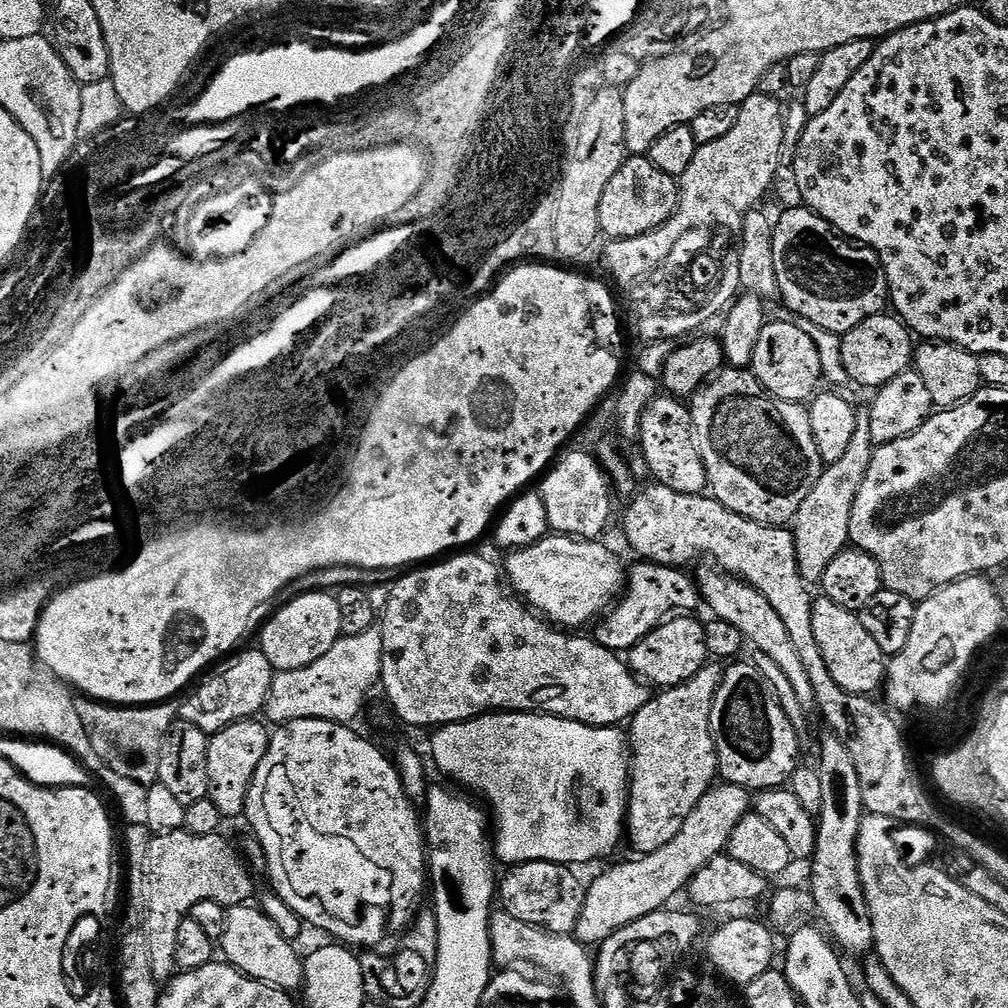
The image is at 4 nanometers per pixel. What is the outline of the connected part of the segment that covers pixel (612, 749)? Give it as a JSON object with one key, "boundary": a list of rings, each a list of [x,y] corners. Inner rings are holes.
{"boundary":[[[492,710],[487,714],[472,717],[464,720],[460,724],[446,724],[437,727],[431,733],[432,736],[432,756],[436,759],[436,764],[440,767],[440,772],[444,776],[449,776],[453,780],[453,785],[461,784],[469,793],[477,797],[485,796],[488,799],[487,807],[490,809],[491,819],[494,821],[494,852],[497,857],[505,860],[505,865],[515,866],[526,862],[554,862],[555,864],[566,864],[577,866],[576,864],[588,864],[591,860],[600,860],[603,856],[608,856],[616,847],[620,840],[626,836],[626,817],[628,814],[628,790],[630,787],[630,744],[620,733],[619,727],[595,728],[586,726],[582,722],[564,720],[561,716],[545,716],[535,712],[513,712],[511,710]]]}

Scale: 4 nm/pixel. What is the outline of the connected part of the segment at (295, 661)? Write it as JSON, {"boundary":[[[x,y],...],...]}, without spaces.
{"boundary":[[[308,592],[305,596],[296,596],[285,608],[280,608],[268,620],[268,625],[260,632],[258,647],[266,654],[276,672],[286,670],[302,670],[302,666],[310,666],[310,662],[318,662],[334,642],[338,642],[342,635],[342,610],[338,608],[335,595],[328,592]]]}

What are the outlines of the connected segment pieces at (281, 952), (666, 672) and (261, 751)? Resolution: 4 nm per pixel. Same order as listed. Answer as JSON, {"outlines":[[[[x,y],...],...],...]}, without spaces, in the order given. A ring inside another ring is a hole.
{"outlines":[[[[232,906],[227,909],[228,921],[224,924],[224,948],[222,944],[222,956],[227,963],[232,964],[235,968],[245,972],[247,976],[254,980],[260,980],[263,984],[273,984],[275,988],[283,988],[285,990],[299,989],[304,983],[306,975],[306,964],[296,953],[296,948],[280,933],[280,928],[275,924],[273,917],[269,913],[261,910],[259,907],[253,906]]],[[[680,614],[659,624],[642,642],[638,642],[627,653],[626,660],[632,670],[651,685],[661,689],[672,688],[676,684],[686,682],[698,674],[704,665],[709,663],[710,655],[707,648],[705,625],[696,621],[692,614]]],[[[259,719],[239,720],[233,724],[228,724],[225,728],[221,728],[215,733],[208,742],[208,773],[210,774],[210,798],[214,802],[214,806],[218,806],[221,817],[240,816],[244,810],[244,803],[248,797],[248,791],[252,785],[254,774],[258,770],[258,766],[262,762],[262,758],[268,749],[268,741],[270,739],[270,728],[267,723],[259,724]]]]}

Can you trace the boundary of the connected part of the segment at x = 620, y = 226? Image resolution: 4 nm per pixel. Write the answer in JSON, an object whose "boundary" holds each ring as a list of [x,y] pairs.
{"boundary":[[[631,155],[604,190],[599,206],[601,233],[617,240],[640,237],[664,225],[677,210],[679,202],[680,187],[675,177],[658,170],[645,155]]]}

